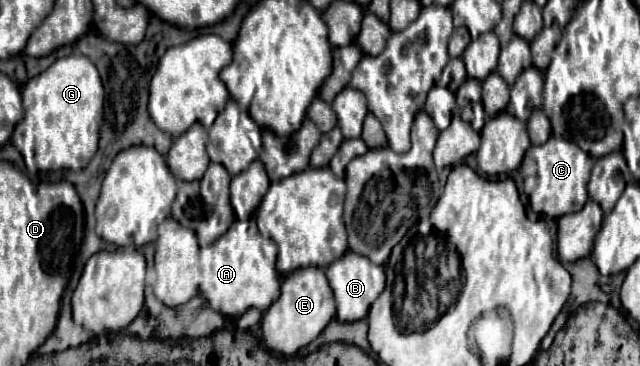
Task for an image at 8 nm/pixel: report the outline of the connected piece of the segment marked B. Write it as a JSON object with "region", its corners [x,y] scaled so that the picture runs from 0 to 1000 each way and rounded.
{"region":[[[541,686],[528,713],[516,719],[509,735],[509,757],[516,768],[516,784],[522,795],[525,839],[528,839],[528,877],[559,877],[569,872],[578,833],[588,822],[588,811],[600,790],[600,735],[594,724],[584,724],[575,702],[566,702],[553,686]]]}

